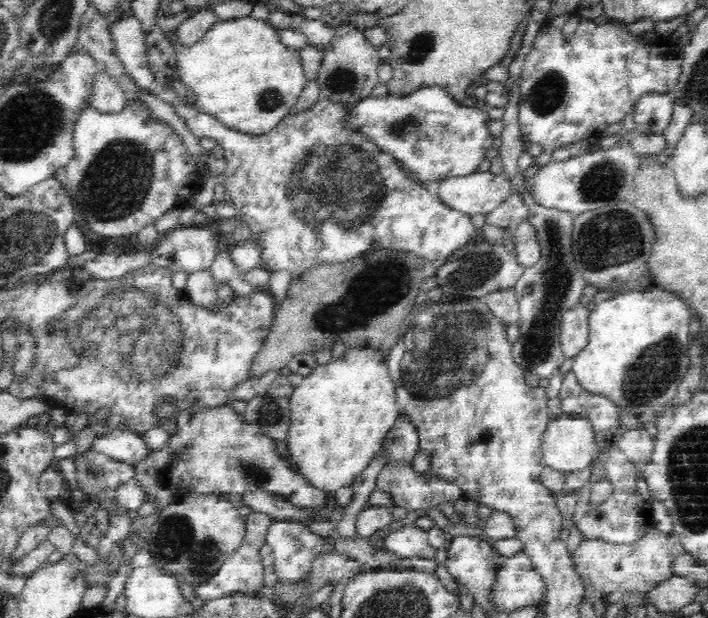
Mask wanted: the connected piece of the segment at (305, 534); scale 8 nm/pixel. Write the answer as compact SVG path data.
M270 517L270 522L266 530L267 535L265 536L265 540L268 541L268 543L272 545L272 549L274 549L274 572L278 574L279 578L284 580L294 580L310 572L310 555L316 551L328 551L322 537L318 537L318 535L314 534L310 526L304 523Z

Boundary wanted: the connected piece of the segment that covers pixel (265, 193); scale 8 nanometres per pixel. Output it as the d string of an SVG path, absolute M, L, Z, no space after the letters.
M134 16L130 18L122 18L121 20L116 20L110 18L106 21L105 29L109 38L109 51L110 54L115 58L115 61L120 65L121 72L128 76L139 89L145 89L151 94L155 94L168 106L172 106L176 111L176 114L184 120L184 124L188 126L191 132L198 136L206 136L212 140L215 140L217 144L222 146L224 149L224 156L228 160L228 166L225 169L225 174L228 176L228 179L225 181L224 185L230 193L231 202L234 205L238 214L242 214L247 217L249 221L249 228L251 234L253 235L254 245L258 249L259 256L263 262L264 268L274 272L281 269L286 269L292 272L293 276L300 274L300 270L308 268L308 266L314 266L318 262L328 262L328 260L346 260L350 256L355 254L360 254L360 251L363 251L367 246L372 242L372 246L394 246L395 248L406 249L420 256L421 258L426 258L430 261L442 260L448 261L448 258L456 252L456 250L462 250L462 248L468 248L472 244L478 242L478 236L480 236L481 228L474 226L471 222L469 215L466 215L460 210L446 206L437 198L434 194L425 190L419 183L406 177L399 169L398 166L394 163L392 155L388 152L382 150L377 144L362 138L359 134L355 132L350 132L349 130L344 130L339 128L335 124L335 120L342 114L346 112L346 108L342 108L339 104L330 102L324 95L318 99L318 102L308 110L308 112L302 112L302 114L296 114L296 116L284 115L272 128L265 130L260 134L252 134L247 132L240 132L238 129L233 129L232 127L226 126L219 118L213 117L210 113L204 111L197 102L190 102L188 98L180 96L176 90L166 84L166 82L156 82L156 75L154 71L148 66L148 48L144 43L145 35L142 32L141 23Z

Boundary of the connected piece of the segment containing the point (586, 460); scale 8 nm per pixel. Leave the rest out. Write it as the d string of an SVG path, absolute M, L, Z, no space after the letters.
M563 415L548 421L542 449L546 464L565 474L585 470L597 455L590 422Z

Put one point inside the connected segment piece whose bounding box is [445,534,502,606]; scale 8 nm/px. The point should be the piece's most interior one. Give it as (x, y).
(469, 557)

